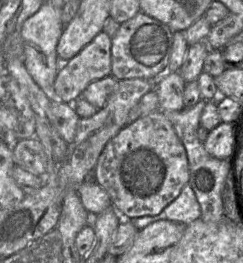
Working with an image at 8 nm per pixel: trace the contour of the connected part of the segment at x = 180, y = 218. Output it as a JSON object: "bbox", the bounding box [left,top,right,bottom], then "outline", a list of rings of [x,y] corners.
{"bbox":[131,183,200,231],"outline":[[[187,183],[182,189],[180,195],[165,207],[160,214],[133,218],[131,219],[131,222],[139,231],[159,220],[174,221],[188,225],[200,217],[200,205],[194,191]]]}

